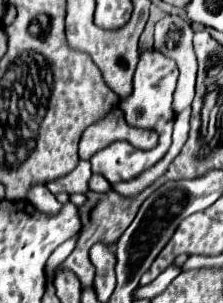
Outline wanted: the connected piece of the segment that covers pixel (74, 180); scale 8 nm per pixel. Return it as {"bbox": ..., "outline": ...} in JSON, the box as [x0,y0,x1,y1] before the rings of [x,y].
{"bbox":[48,162,92,194],"outline":[[[80,162],[70,174],[48,182],[48,190],[52,194],[58,192],[66,192],[66,194],[74,194],[74,192],[86,192],[88,188],[88,180],[90,180],[92,172],[90,172],[90,162]]]}

